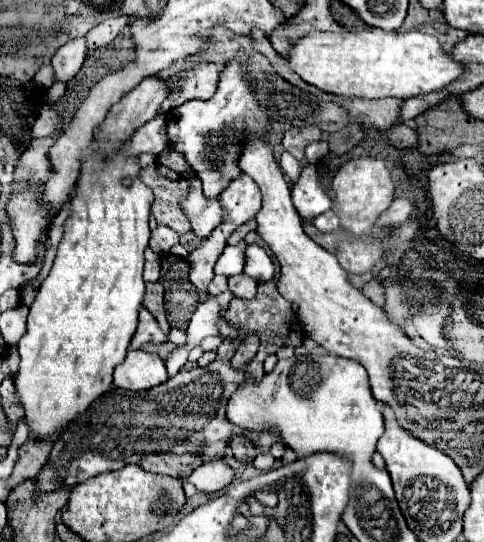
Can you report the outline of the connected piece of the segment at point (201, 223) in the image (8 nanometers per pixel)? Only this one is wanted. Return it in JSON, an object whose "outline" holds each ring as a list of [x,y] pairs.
{"outline":[[[185,175],[185,179],[189,181],[189,191],[187,191],[187,197],[181,199],[181,207],[187,215],[187,219],[191,221],[195,237],[205,239],[221,223],[223,209],[221,209],[219,201],[209,201],[207,197],[203,197],[199,177]]]}

